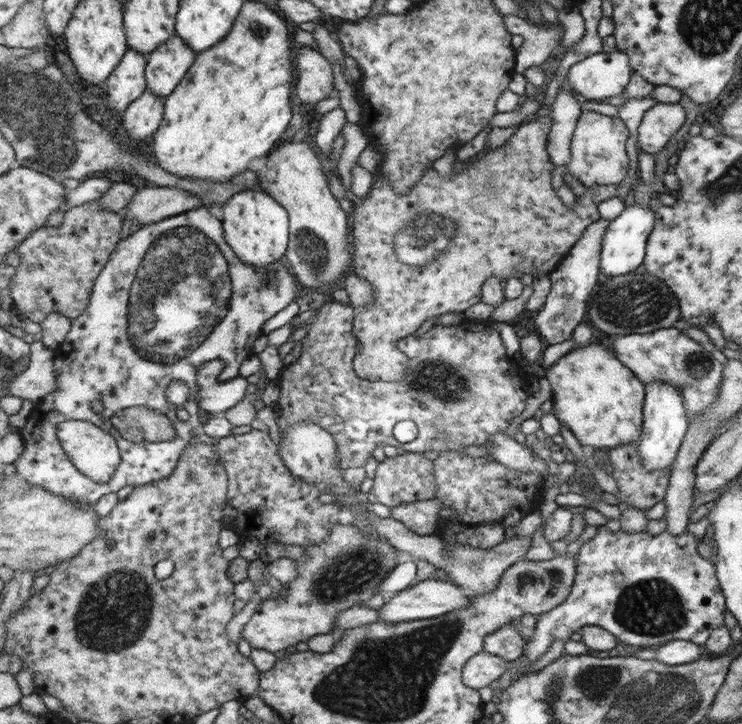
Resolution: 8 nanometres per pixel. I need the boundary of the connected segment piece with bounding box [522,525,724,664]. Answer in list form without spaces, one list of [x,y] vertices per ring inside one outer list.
[[[605,525],[597,527],[595,535],[579,546],[574,584],[569,594],[557,607],[536,616],[534,629],[527,632],[530,639],[522,654],[527,655],[532,664],[549,648],[553,639],[565,642],[573,632],[586,625],[604,628],[629,646],[653,648],[669,641],[689,641],[703,646],[710,632],[724,624],[724,596],[719,592],[713,566],[691,552],[691,548],[697,546],[695,539],[686,530],[676,535],[667,531],[649,535],[645,531],[628,533],[621,529],[613,533]]]

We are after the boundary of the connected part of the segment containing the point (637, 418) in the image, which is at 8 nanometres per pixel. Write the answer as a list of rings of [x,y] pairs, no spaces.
[[[590,343],[564,354],[551,366],[542,369],[543,377],[551,388],[552,414],[566,426],[579,444],[586,450],[603,449],[637,442],[642,434],[642,404],[645,402],[645,386],[634,376],[611,350],[599,343]]]

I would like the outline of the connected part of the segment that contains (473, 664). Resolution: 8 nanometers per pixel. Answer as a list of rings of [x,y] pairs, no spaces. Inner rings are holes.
[[[482,650],[471,656],[462,668],[462,683],[469,688],[485,688],[505,673],[505,659]]]

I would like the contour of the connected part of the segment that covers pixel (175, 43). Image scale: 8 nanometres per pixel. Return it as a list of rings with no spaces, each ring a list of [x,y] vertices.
[[[179,36],[149,54],[146,70],[148,90],[167,98],[187,77],[196,61],[196,52]]]

